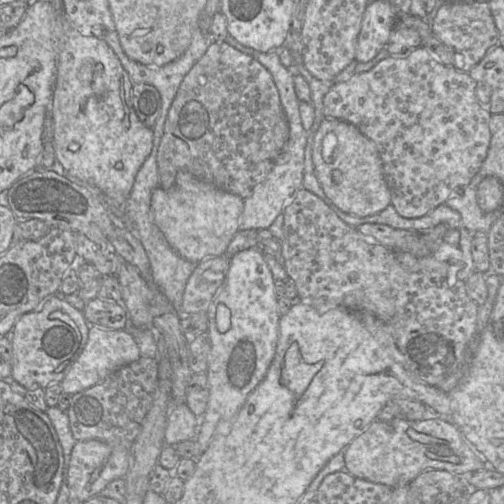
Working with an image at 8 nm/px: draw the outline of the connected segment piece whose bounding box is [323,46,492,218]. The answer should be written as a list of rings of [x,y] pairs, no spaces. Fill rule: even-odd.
[[[424,46],[416,47],[403,55],[389,55],[371,70],[360,74],[354,73],[349,80],[333,85],[324,96],[323,106],[325,117],[341,119],[357,126],[376,144],[391,192],[391,204],[397,213],[405,218],[419,218],[427,215],[439,205],[444,204],[456,191],[468,185],[485,160],[491,140],[490,118],[492,114],[477,101],[475,81],[469,73],[441,63]]]

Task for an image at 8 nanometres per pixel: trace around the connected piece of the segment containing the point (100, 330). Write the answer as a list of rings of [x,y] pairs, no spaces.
[[[89,325],[85,347],[59,384],[64,393],[73,395],[103,382],[113,372],[140,357],[139,347],[127,330],[111,330],[97,325]]]

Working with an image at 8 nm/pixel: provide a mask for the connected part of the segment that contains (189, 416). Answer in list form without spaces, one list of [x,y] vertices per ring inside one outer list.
[[[185,402],[172,405],[164,434],[166,445],[174,446],[182,441],[195,439],[198,426],[199,419]]]

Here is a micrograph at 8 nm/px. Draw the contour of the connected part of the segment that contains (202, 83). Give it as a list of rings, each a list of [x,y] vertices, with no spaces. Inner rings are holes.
[[[213,42],[183,78],[169,109],[165,121],[164,134],[157,153],[160,186],[164,189],[170,188],[175,182],[177,172],[186,171],[194,177],[210,182],[225,191],[236,194],[242,199],[246,199],[252,194],[254,188],[260,184],[273,169],[276,159],[287,141],[288,128],[280,103],[279,93],[269,71],[252,56],[240,52],[226,42]]]

